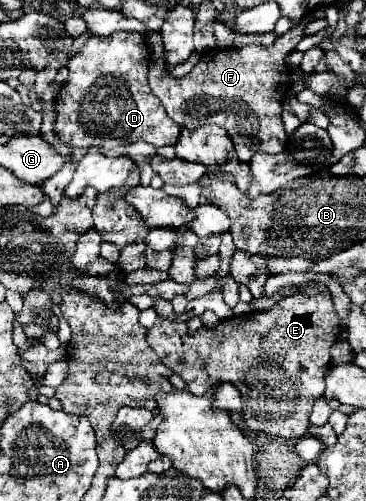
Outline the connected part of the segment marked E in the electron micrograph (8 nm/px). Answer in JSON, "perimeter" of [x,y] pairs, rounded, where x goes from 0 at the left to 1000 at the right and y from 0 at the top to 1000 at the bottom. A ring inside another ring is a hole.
{"perimeter":[[[839,577],[768,597],[740,621],[675,625],[604,641],[587,657],[566,661],[566,685],[533,685],[538,673],[516,669],[505,645],[429,637],[429,645],[402,665],[402,685],[434,709],[445,729],[500,752],[516,784],[560,788],[587,768],[637,764],[648,768],[664,796],[658,828],[675,856],[773,876],[822,876],[844,852],[850,812],[861,796],[880,792],[888,780],[888,745],[904,729],[899,697],[926,677],[932,661],[932,641],[915,629],[921,625],[910,617],[899,581]]]}

